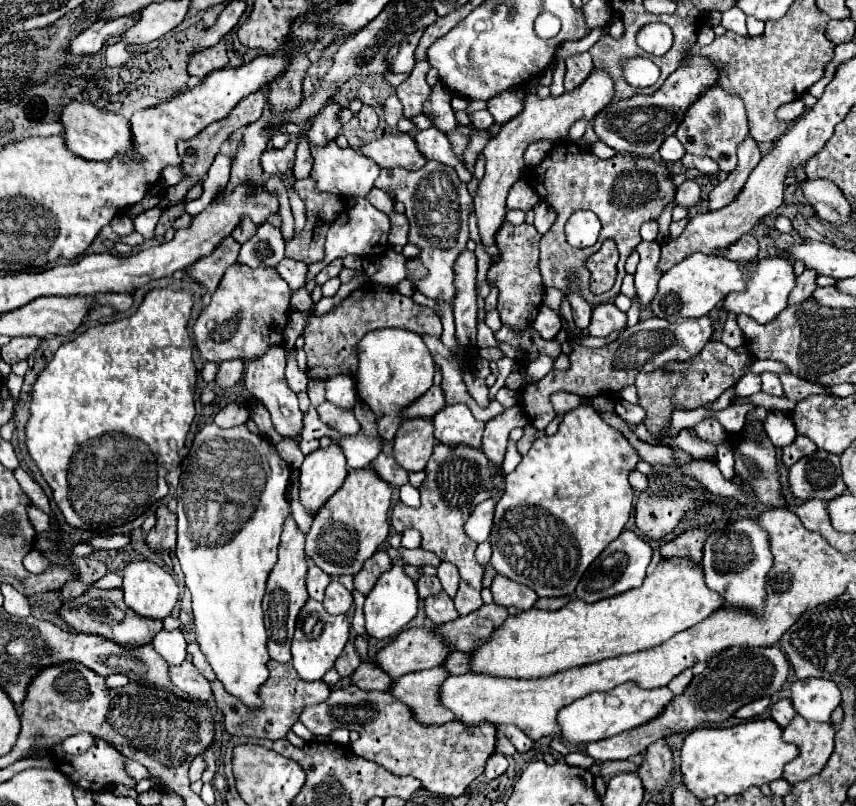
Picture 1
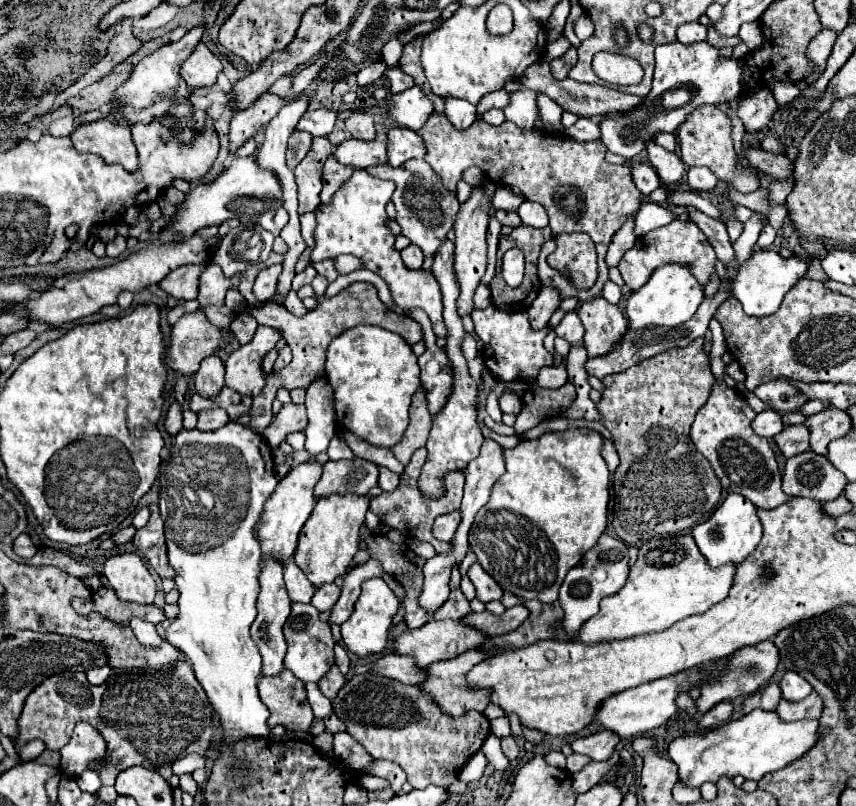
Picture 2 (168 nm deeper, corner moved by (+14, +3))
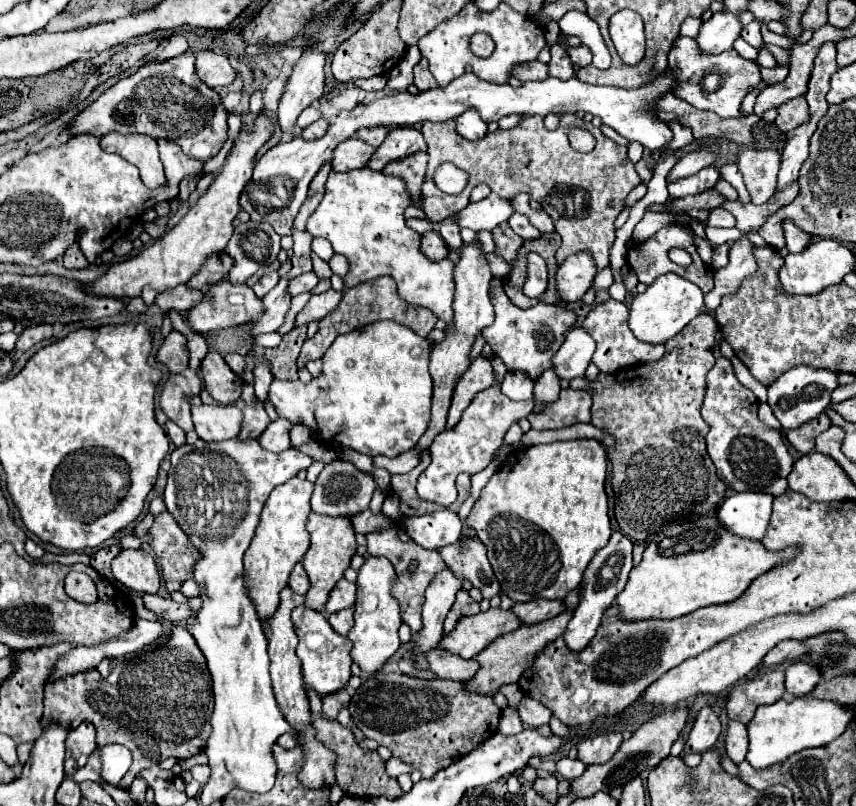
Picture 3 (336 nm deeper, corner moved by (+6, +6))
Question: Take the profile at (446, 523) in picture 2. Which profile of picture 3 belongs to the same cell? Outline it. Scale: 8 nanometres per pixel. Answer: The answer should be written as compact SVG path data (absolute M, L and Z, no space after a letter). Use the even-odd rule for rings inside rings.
M448 508L424 516L404 518L402 524L414 542L432 550L454 544L462 536L462 520Z

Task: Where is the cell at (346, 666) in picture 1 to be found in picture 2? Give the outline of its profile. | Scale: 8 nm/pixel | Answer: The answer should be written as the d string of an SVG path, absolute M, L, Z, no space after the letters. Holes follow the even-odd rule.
M334 665L334 667L330 669L328 677L324 677L324 681L320 681L318 687L320 687L320 691L322 691L324 697L332 699L332 697L338 695L338 691L340 691L344 685L346 685L346 677L342 677L342 673L338 671L338 667Z

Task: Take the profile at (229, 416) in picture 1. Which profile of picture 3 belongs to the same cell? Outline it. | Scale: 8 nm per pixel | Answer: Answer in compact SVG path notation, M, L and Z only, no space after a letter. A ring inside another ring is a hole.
M192 406L194 430L206 442L218 442L238 436L242 412L236 406Z

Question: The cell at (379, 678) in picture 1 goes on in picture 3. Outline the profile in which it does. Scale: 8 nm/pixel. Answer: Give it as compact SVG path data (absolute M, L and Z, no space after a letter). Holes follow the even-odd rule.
M442 648L430 650L428 654L424 654L424 658L428 658L428 668L430 672L434 672L438 678L442 680L458 680L464 682L468 678L472 678L478 670L478 664L472 660L464 660L456 654L450 654Z

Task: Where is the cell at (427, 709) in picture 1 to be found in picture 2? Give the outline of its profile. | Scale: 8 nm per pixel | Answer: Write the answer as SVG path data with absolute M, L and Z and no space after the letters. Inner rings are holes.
M470 649L454 659L448 659L448 661L438 661L438 663L432 663L426 667L426 673L428 673L428 681L422 685L422 689L426 693L430 693L434 697L434 701L440 705L440 709L444 713L448 713L450 717L460 717L464 715L466 711L484 711L486 705L490 703L490 697L488 697L488 689L470 689L468 681L466 681L466 675L470 673L470 669L474 665L478 665L480 661L488 659L490 657L490 651L484 651L484 649Z

